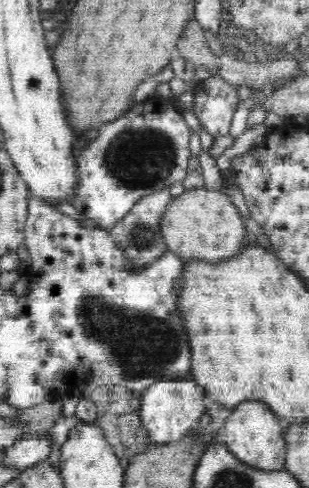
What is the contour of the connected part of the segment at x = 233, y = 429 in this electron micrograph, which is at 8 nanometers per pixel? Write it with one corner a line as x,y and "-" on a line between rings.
244,402
235,407
222,428
222,444
238,460
256,470
278,472
284,470
284,425
279,418
260,402

